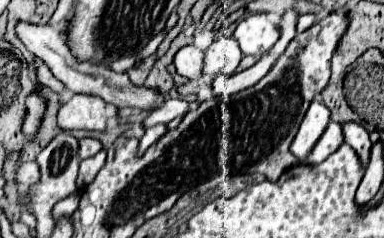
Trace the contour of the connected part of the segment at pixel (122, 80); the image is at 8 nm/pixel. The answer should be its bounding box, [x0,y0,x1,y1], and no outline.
[16,22,166,112]

